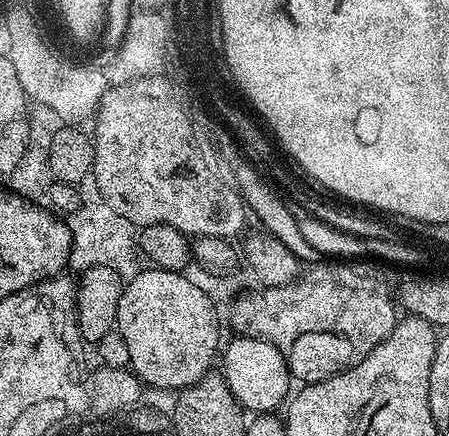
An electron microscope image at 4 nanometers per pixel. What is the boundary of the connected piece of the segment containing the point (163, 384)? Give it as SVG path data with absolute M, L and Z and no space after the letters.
M149 267L148 272L140 272L133 280L129 279L124 285L124 293L118 302L118 318L116 319L115 331L122 334L122 338L126 342L127 348L130 349L130 367L136 373L138 379L145 385L153 384L156 388L172 388L171 390L179 390L181 388L189 388L194 382L198 382L203 376L209 375L212 359L217 359L218 353L222 348L222 340L220 344L220 316L216 313L216 308L212 305L212 300L195 284L192 280L187 280L187 275L178 272L167 272L161 268Z

